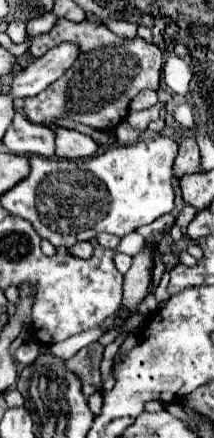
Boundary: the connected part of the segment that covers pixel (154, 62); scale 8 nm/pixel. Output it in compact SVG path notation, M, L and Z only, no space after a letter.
M57 20L53 30L41 34L33 40L29 54L33 58L43 56L47 50L61 42L77 42L81 48L75 64L55 80L45 92L25 98L23 112L33 124L51 126L59 118L69 118L73 122L97 128L97 130L113 130L125 118L129 110L129 102L141 90L159 90L161 86L161 70L163 70L163 52L155 44L145 42L143 38L119 38L107 26L99 22L83 20L79 24L69 20Z

